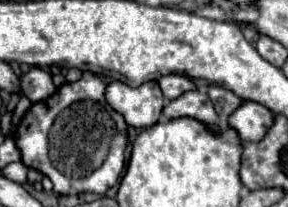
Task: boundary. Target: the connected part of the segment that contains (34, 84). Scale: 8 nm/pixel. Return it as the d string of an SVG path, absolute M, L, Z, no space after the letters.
M31 67L23 77L21 77L21 91L31 103L39 103L49 99L57 87L51 81L51 75L43 71L41 67Z

